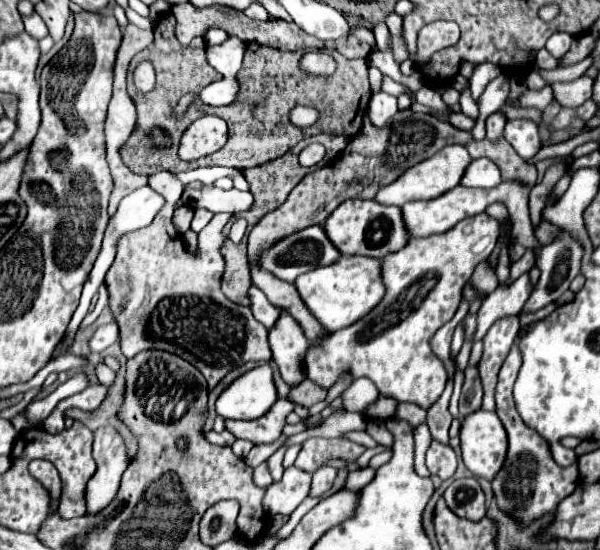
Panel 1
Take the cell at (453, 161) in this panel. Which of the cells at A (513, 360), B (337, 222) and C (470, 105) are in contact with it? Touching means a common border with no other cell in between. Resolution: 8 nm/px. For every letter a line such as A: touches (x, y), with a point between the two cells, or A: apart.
A: apart
B: touches (385, 204)
C: apart

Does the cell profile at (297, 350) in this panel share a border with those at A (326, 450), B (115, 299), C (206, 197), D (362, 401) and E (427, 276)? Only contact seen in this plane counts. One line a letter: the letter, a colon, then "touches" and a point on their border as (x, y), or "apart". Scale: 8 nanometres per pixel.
A: apart
B: touches (269, 344)
C: apart
D: apart
E: touches (303, 361)

